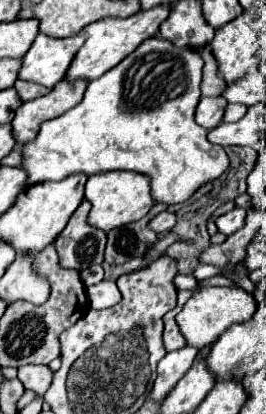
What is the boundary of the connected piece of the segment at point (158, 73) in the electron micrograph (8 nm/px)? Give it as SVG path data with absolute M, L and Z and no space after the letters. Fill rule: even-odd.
M160 36L148 38L118 66L114 66L100 78L90 80L84 92L84 100L78 106L54 120L44 122L34 140L20 144L20 168L26 172L26 184L32 186L48 180L60 180L76 172L92 176L112 170L130 170L150 178L150 194L154 202L162 202L168 206L186 202L200 186L216 180L230 166L224 148L212 146L206 140L208 130L194 122L194 110L200 100L200 82L202 58L198 50L176 48Z

